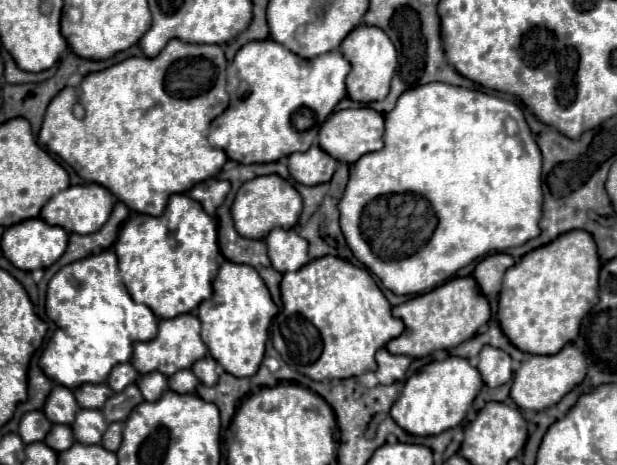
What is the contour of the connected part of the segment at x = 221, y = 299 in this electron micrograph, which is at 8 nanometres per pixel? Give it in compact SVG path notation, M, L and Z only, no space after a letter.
M224 262L212 284L212 298L198 306L198 318L202 322L202 342L208 346L212 358L216 358L222 368L238 378L256 374L268 340L268 328L278 312L278 306L270 298L264 280L252 266L240 266L236 262Z

